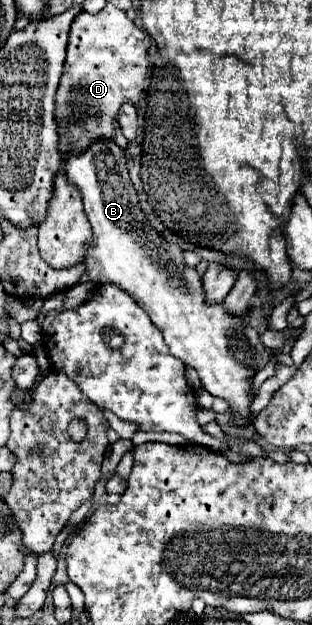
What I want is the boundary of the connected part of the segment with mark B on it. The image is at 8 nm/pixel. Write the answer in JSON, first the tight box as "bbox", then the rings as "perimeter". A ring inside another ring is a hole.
{"bbox":[63,138,269,424],"perimeter":[[[99,138],[81,152],[69,150],[69,154],[65,154],[63,168],[65,168],[67,182],[79,188],[83,196],[83,204],[85,204],[85,214],[93,226],[93,240],[85,256],[85,274],[89,276],[89,280],[97,286],[113,284],[125,290],[147,312],[151,322],[155,322],[155,326],[163,332],[165,344],[169,346],[171,354],[199,372],[199,378],[207,392],[211,392],[213,396],[225,398],[229,402],[231,410],[237,414],[235,418],[237,424],[249,422],[247,408],[251,404],[251,398],[249,398],[251,378],[255,376],[259,368],[265,368],[269,362],[267,348],[263,344],[259,346],[257,332],[251,326],[247,326],[249,318],[231,318],[223,310],[223,302],[215,306],[207,306],[203,302],[201,276],[195,272],[195,268],[187,268],[183,264],[181,248],[175,244],[167,244],[161,236],[157,236],[153,226],[147,224],[139,208],[137,192],[129,180],[129,172],[125,166],[125,152],[115,140]]]}

